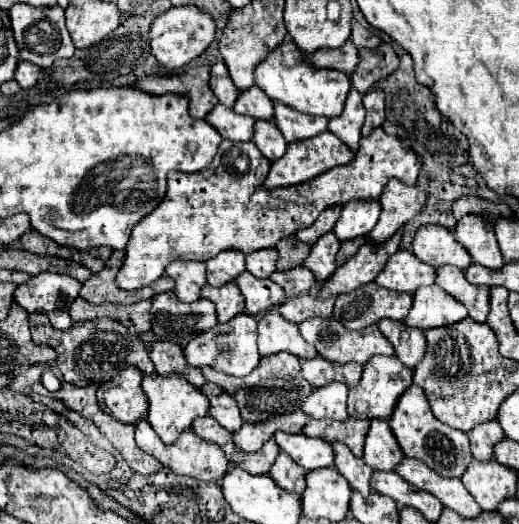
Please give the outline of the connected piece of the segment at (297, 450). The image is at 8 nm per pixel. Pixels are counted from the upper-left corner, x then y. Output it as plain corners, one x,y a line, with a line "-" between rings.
277,431
275,441
281,451
289,453
291,459
307,471
333,465
333,449
329,443
325,443
325,439
307,437
303,433
289,435
285,431

